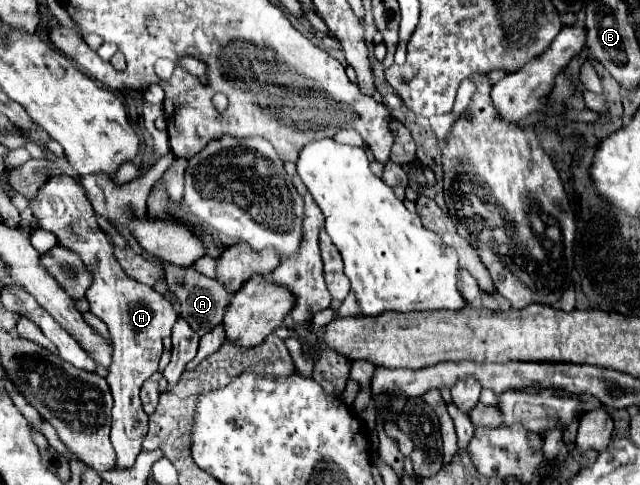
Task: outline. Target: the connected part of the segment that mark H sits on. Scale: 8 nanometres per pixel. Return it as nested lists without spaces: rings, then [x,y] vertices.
[[[51,175],[45,179],[37,197],[31,201],[33,217],[39,225],[55,233],[59,245],[77,253],[83,259],[87,273],[93,277],[91,287],[85,293],[85,299],[91,305],[91,313],[103,319],[109,327],[113,357],[107,373],[107,383],[111,387],[115,405],[113,405],[113,423],[111,423],[111,443],[117,453],[115,469],[131,469],[137,455],[141,453],[141,441],[147,433],[147,413],[139,401],[141,385],[157,371],[163,337],[171,335],[171,327],[177,321],[175,307],[157,293],[153,287],[143,285],[129,277],[119,265],[113,245],[97,223],[93,205],[89,203],[83,187],[69,175]]]

